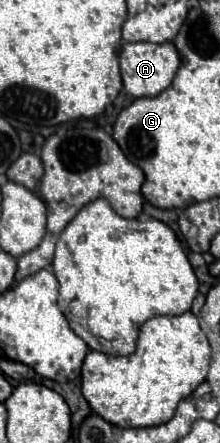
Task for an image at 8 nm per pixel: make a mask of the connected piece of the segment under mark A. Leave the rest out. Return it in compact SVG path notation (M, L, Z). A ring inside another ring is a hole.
M139 41L139 43L123 43L119 63L127 93L131 93L133 97L155 97L171 85L171 79L181 61L179 61L179 51L171 41L167 43Z

